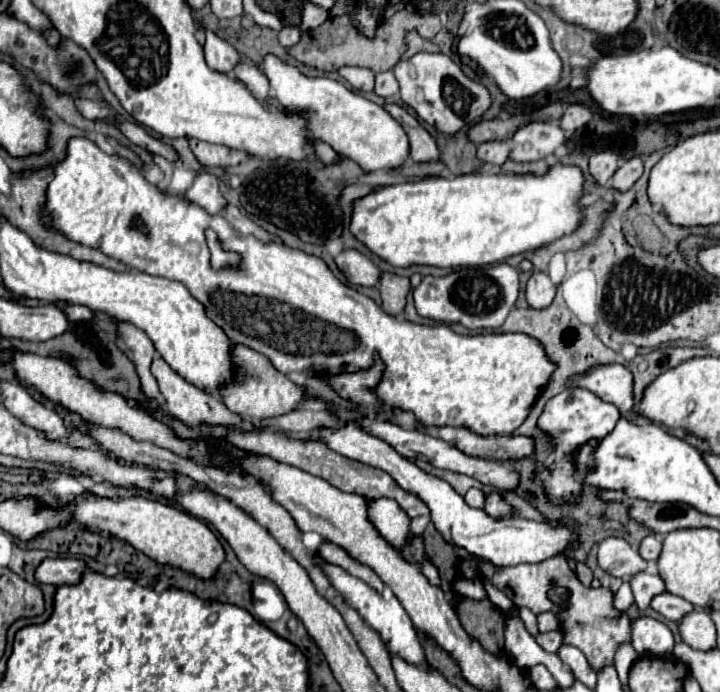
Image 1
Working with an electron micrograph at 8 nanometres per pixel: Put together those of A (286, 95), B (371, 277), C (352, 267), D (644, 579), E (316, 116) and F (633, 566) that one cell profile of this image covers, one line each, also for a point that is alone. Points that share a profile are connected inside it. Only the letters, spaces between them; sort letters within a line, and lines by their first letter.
A E
B C
D
F

